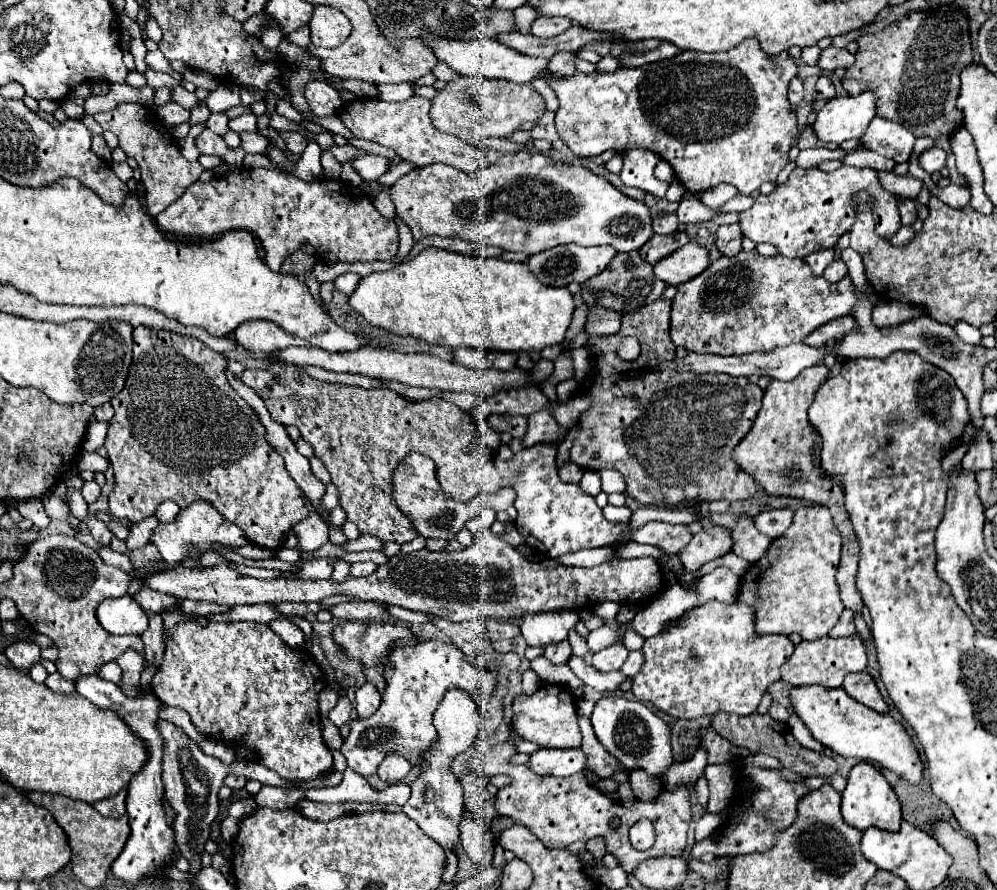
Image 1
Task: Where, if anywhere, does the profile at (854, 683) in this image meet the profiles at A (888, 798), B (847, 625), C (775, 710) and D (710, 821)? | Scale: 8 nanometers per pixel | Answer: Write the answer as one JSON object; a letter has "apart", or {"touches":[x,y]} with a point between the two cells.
{"A":"apart","B":"apart","C":"apart","D":"apart"}

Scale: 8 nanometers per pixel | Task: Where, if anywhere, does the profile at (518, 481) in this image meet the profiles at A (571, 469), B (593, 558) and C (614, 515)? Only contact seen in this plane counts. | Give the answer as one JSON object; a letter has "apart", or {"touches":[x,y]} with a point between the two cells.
{"A":{"touches":[562,480]},"B":{"touches":[585,549]},"C":{"touches":[611,521]}}

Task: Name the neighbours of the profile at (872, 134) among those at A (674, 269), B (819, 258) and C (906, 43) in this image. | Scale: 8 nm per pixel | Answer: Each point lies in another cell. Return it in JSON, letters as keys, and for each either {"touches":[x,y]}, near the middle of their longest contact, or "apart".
{"A":"apart","B":"apart","C":{"touches":[898,123]}}

